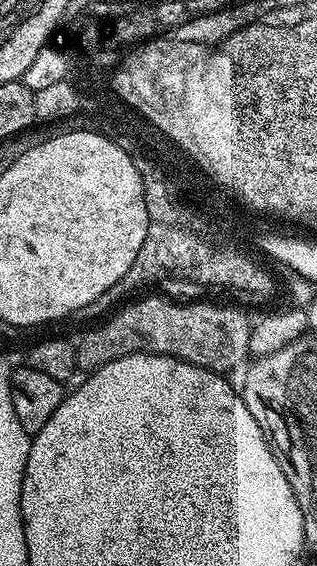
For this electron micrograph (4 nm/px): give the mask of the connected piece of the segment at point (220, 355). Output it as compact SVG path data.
M145 301L123 317L109 316L105 321L105 325L90 330L81 341L75 342L77 370L91 371L131 353L153 353L228 375L235 365L243 366L244 357L249 356L253 322L231 310L209 309L208 306L180 308L164 301Z

